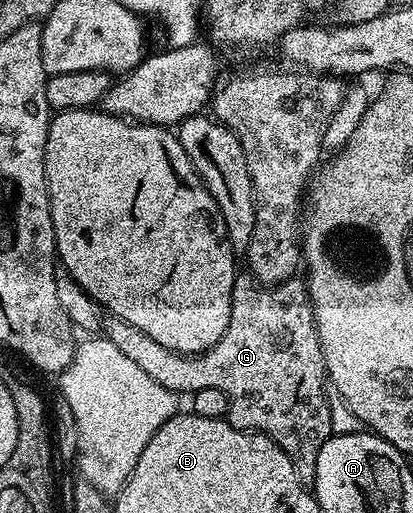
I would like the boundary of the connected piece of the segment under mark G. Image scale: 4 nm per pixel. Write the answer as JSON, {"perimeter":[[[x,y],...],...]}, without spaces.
{"perimeter":[[[250,275],[235,278],[225,335],[203,353],[181,355],[161,347],[141,327],[120,317],[104,316],[102,332],[145,375],[160,379],[159,361],[175,361],[175,373],[183,381],[215,385],[227,396],[225,420],[244,431],[264,433],[289,455],[301,483],[315,484],[317,455],[331,436],[329,403],[325,392],[327,368],[315,330],[315,311],[303,279],[264,287]]]}

